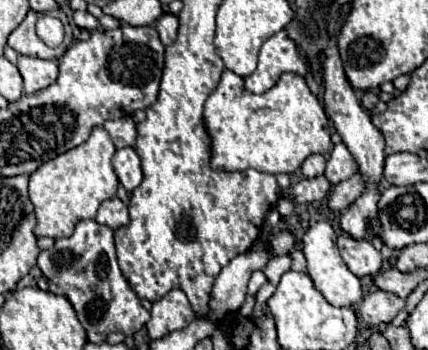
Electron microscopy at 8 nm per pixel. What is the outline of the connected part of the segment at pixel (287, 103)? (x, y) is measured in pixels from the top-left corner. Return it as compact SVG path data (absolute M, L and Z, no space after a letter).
M224 71L218 87L204 105L204 115L212 137L214 169L246 171L252 167L270 175L294 173L308 155L328 155L334 149L324 171L332 185L350 179L358 171L358 163L346 145L332 145L332 123L302 75L284 73L270 91L256 95L244 87L244 79L240 75Z

